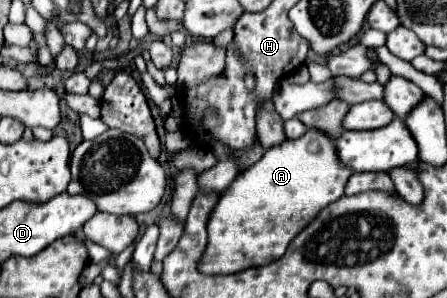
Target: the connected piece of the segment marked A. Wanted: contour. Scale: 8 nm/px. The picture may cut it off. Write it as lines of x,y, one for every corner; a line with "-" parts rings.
308,130
302,138
284,140
282,144
268,148
254,166
242,170
234,178
212,208
208,216
208,244
198,264
200,272
206,276
236,274
240,270
278,260
286,252
290,240
316,218
318,210
336,202
344,194
344,184
350,174
352,172
348,172
348,168
340,168
340,164
336,164
332,140
328,140
328,136
320,136
320,132

